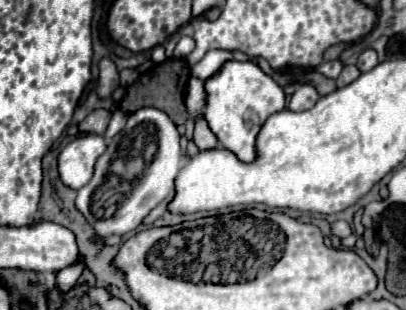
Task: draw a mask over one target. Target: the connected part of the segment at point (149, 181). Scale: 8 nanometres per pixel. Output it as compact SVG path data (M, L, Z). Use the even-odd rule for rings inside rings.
M143 107L131 113L123 131L109 141L91 181L79 189L75 205L99 237L131 233L173 191L179 169L181 137L176 124L163 111Z

